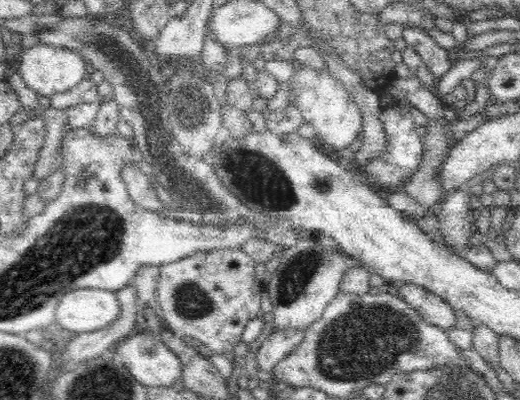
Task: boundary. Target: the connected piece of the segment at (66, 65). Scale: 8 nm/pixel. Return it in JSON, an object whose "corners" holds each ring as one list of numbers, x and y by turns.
{"corners":[[40,42,22,52,17,71,25,84,35,90,37,95,50,97,77,86,82,80,85,80,90,70,87,70,85,59,78,52]]}

